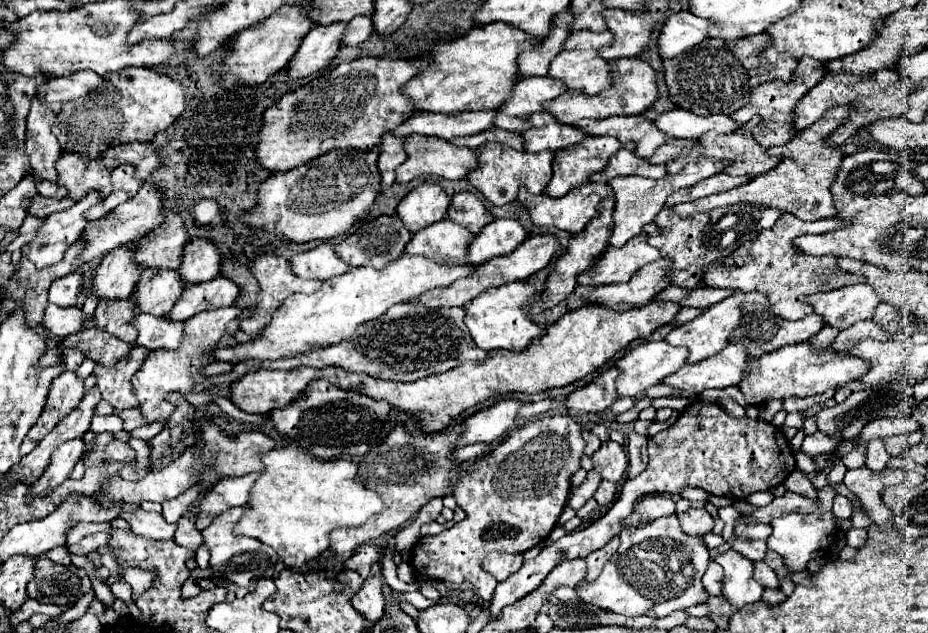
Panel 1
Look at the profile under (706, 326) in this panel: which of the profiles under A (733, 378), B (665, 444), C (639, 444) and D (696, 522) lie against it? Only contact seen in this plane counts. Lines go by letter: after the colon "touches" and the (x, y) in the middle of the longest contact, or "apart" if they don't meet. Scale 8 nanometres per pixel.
A: touches (709, 356)
B: apart
C: apart
D: apart

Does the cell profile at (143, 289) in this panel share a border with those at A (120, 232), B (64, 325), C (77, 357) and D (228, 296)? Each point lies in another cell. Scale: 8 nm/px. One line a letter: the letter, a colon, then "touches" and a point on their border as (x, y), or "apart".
A: apart
B: apart
C: apart
D: touches (176, 301)

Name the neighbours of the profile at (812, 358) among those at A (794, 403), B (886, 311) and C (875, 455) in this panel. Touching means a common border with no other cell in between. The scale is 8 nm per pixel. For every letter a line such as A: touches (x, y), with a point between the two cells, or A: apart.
A: touches (811, 394)
B: apart
C: apart

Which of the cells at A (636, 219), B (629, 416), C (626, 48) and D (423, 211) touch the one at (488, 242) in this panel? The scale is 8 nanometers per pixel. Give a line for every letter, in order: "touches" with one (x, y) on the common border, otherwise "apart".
A: apart
B: apart
C: apart
D: apart

